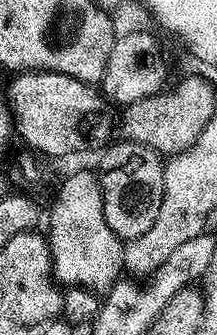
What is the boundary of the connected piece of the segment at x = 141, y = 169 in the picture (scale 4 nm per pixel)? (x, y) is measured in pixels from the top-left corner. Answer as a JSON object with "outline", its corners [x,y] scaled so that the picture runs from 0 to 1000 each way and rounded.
{"outline":[[[562,415],[535,424],[535,433],[512,433],[479,451],[475,472],[456,481],[452,519],[484,618],[484,666],[502,666],[502,678],[521,678],[530,699],[581,725],[668,701],[668,690],[705,678],[724,630],[742,630],[760,481],[682,433]]]}

